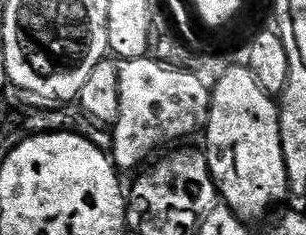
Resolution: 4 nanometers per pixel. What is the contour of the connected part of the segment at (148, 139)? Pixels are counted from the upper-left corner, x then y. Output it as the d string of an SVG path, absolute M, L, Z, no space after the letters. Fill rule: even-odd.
M153 58L125 61L120 68L120 98L116 119L113 121L112 159L115 168L125 170L137 164L145 165L157 148L181 136L201 133L210 116L210 94L208 85L200 82L200 78L191 72L181 72L179 68L159 64Z

